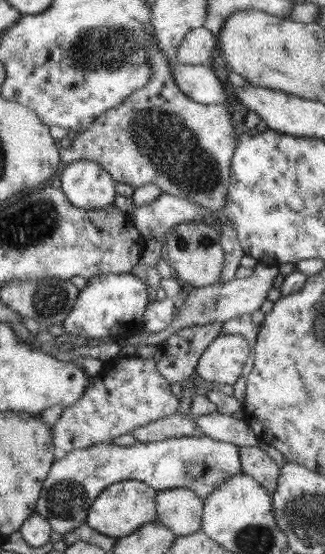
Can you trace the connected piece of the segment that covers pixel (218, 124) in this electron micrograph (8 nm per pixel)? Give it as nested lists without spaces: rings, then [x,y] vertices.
[[[158,48],[149,49],[149,63],[151,63],[152,75],[149,82],[144,85],[143,88],[131,93],[131,96],[128,96],[120,106],[109,109],[108,112],[104,112],[101,116],[98,116],[90,124],[89,128],[78,132],[78,135],[74,138],[70,148],[60,149],[62,168],[66,168],[73,161],[78,161],[80,159],[95,161],[110,174],[110,177],[112,177],[116,183],[128,184],[133,188],[141,187],[146,184],[154,184],[160,187],[160,190],[162,190],[163,193],[194,202],[194,204],[198,204],[198,206],[202,206],[202,208],[210,212],[220,211],[224,208],[227,201],[231,159],[234,155],[238,141],[234,136],[234,126],[232,126],[232,118],[230,111],[228,111],[228,104],[203,104],[186,97],[186,94],[182,93],[182,90],[176,85],[176,82],[172,77],[171,65],[168,62],[168,59],[166,59],[166,56]]]

